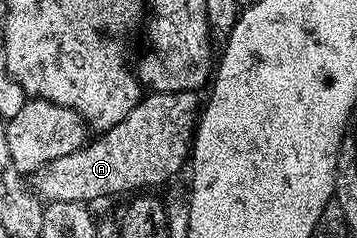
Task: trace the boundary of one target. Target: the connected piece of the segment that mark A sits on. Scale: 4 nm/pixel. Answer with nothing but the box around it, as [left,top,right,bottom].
[31,91,199,205]

